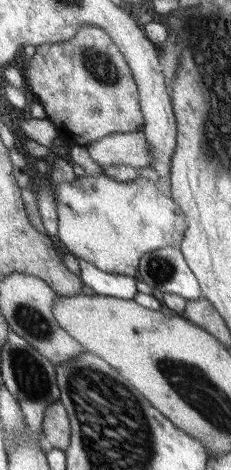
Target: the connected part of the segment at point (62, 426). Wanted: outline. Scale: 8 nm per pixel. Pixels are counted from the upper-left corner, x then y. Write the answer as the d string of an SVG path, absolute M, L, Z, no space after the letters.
M60 400L47 408L43 418L42 434L47 447L65 452L71 445L71 421L66 407Z

